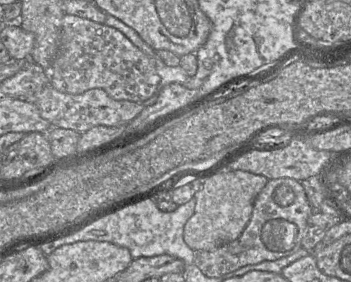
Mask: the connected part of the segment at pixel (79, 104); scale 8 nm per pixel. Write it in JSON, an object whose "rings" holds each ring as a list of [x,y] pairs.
{"rings":[[[48,83],[41,92],[34,97],[34,103],[42,118],[52,127],[75,130],[84,133],[89,129],[104,126],[126,126],[144,109],[141,103],[128,100],[115,100],[101,88],[93,88],[82,94],[68,94],[55,89]]]}

